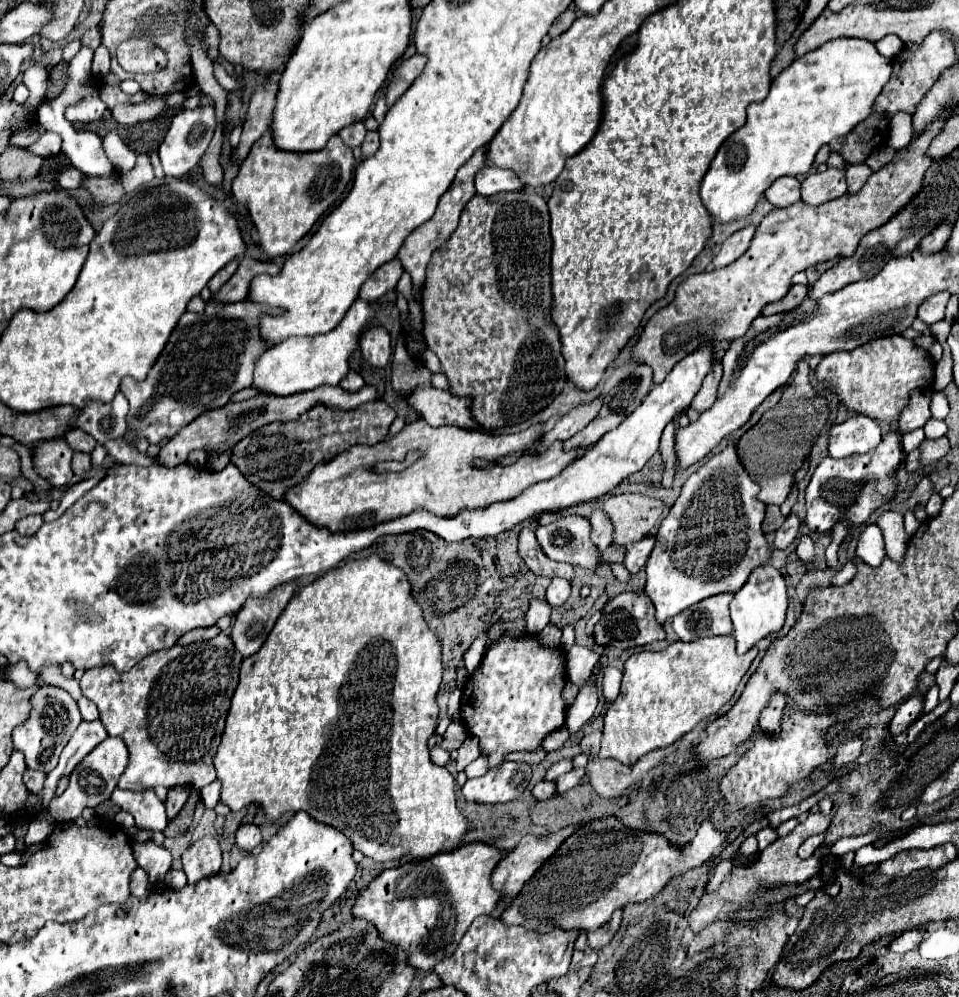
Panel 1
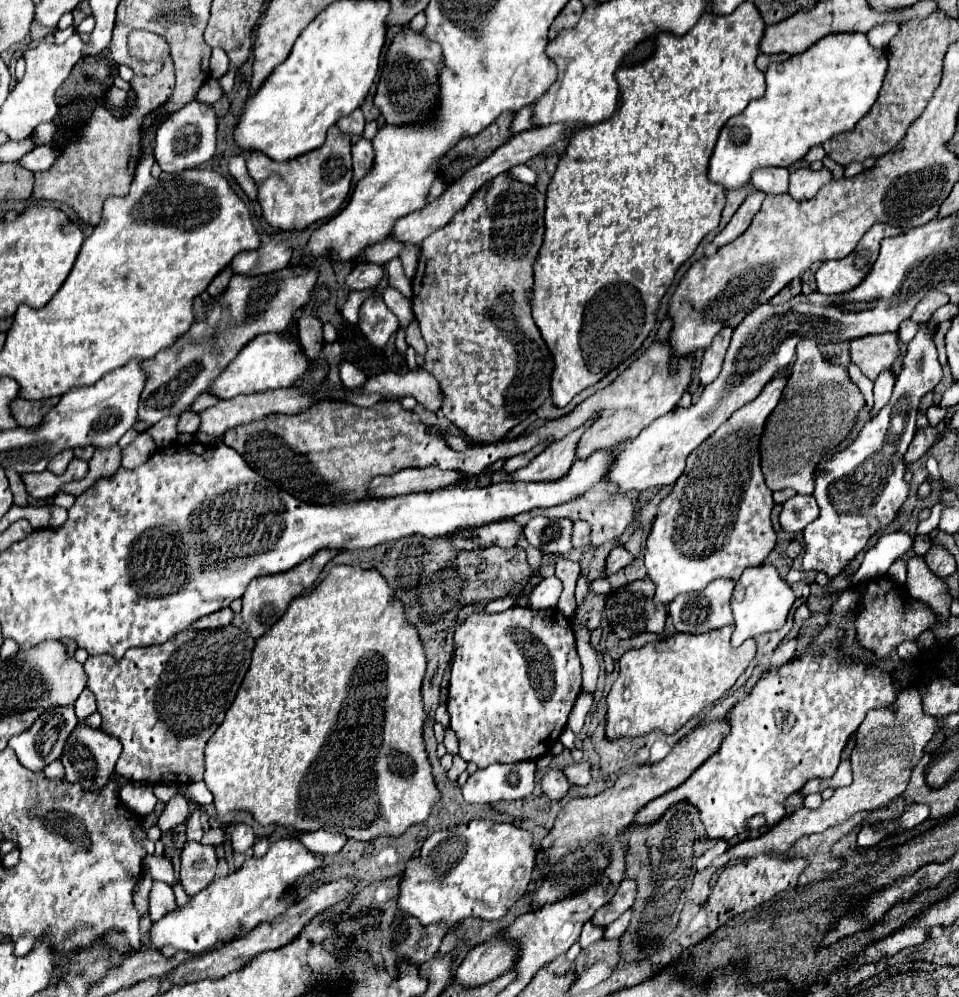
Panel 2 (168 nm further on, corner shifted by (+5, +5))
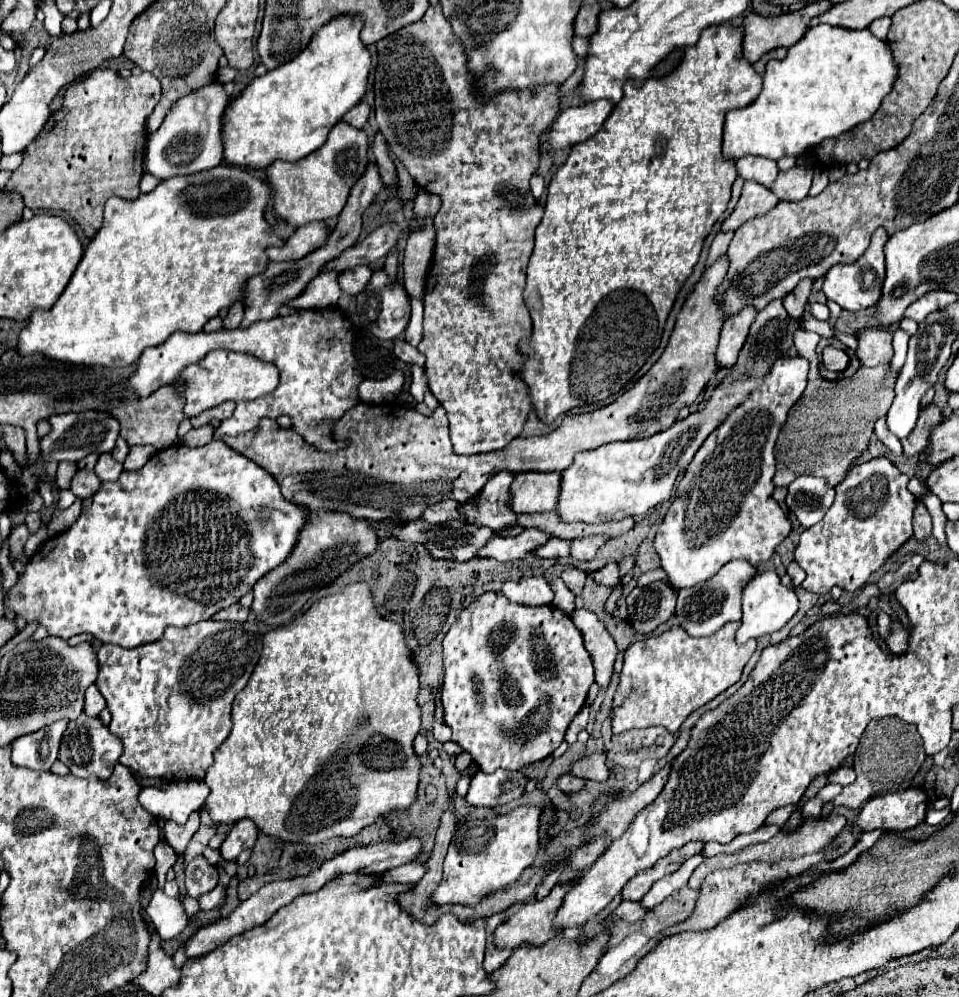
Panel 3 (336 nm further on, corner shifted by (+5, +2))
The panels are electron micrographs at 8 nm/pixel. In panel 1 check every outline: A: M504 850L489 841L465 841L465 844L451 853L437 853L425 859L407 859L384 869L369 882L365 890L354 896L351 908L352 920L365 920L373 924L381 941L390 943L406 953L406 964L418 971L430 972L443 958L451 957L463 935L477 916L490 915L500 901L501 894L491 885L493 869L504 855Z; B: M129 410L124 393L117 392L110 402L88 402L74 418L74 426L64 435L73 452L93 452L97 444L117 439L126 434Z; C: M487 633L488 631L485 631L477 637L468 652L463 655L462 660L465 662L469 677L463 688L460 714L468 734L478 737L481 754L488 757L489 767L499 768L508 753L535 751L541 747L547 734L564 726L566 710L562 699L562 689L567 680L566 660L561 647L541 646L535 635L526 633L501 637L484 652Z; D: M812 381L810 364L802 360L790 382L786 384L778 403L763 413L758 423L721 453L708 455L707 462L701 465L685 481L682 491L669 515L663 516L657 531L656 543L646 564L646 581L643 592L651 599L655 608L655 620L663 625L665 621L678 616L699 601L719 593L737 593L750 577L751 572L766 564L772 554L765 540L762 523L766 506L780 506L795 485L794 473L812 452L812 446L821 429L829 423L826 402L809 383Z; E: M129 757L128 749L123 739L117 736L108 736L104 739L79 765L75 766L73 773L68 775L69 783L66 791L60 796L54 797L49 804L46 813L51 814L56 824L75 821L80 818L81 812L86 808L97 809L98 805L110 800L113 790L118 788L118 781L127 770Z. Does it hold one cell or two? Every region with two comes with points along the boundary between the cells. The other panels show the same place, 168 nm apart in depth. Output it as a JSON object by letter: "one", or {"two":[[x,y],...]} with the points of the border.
{"A":"one","B":{"two":[[73,427],[83,428],[98,443]]},"C":{"two":[[484,652],[477,668],[469,676]]},"D":{"two":[[736,444],[736,457],[748,476],[758,486],[757,498],[766,505]]},"E":"one"}

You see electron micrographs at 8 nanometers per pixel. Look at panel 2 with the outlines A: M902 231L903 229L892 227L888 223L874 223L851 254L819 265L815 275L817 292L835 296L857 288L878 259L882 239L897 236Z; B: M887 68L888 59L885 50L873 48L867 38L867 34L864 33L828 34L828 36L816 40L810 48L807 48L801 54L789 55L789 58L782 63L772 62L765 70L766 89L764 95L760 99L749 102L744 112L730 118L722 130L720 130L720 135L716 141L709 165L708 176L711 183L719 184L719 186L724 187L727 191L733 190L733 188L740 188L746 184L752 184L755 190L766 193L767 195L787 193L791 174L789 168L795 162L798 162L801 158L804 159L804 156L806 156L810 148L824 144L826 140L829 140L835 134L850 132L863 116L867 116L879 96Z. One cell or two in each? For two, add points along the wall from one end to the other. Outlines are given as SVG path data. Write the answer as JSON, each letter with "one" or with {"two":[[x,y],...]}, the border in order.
{"A":"one","B":{"two":[[788,169],[770,164],[758,166],[750,174],[749,183]]}}

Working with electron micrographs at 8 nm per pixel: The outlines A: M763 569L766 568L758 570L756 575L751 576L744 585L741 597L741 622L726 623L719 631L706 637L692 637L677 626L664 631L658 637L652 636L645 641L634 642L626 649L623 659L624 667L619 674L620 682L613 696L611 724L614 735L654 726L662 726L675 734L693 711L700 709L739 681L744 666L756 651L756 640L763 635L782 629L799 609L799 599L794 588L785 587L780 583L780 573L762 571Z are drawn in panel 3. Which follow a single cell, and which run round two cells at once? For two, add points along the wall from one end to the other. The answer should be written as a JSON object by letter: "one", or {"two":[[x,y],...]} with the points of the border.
{"A":{"two":[[741,622],[734,633],[734,639],[739,644],[744,644],[750,638],[755,640]]}}

